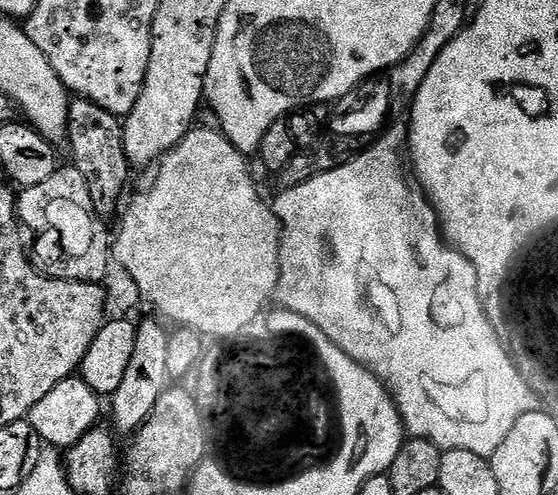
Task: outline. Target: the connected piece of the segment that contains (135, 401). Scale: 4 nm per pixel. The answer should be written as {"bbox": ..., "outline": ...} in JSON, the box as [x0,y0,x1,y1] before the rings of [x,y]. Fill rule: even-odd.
{"bbox":[110,319,170,437],"outline":[[[148,319],[139,324],[136,330],[136,348],[134,357],[130,359],[130,366],[126,369],[126,377],[122,377],[122,385],[110,396],[112,403],[112,417],[116,421],[115,430],[125,437],[139,431],[140,426],[148,420],[152,410],[158,405],[158,399],[170,386],[170,341],[169,328],[164,328],[163,322],[155,323]],[[161,323],[161,324],[160,324]],[[120,431],[121,432],[120,432]]]}

